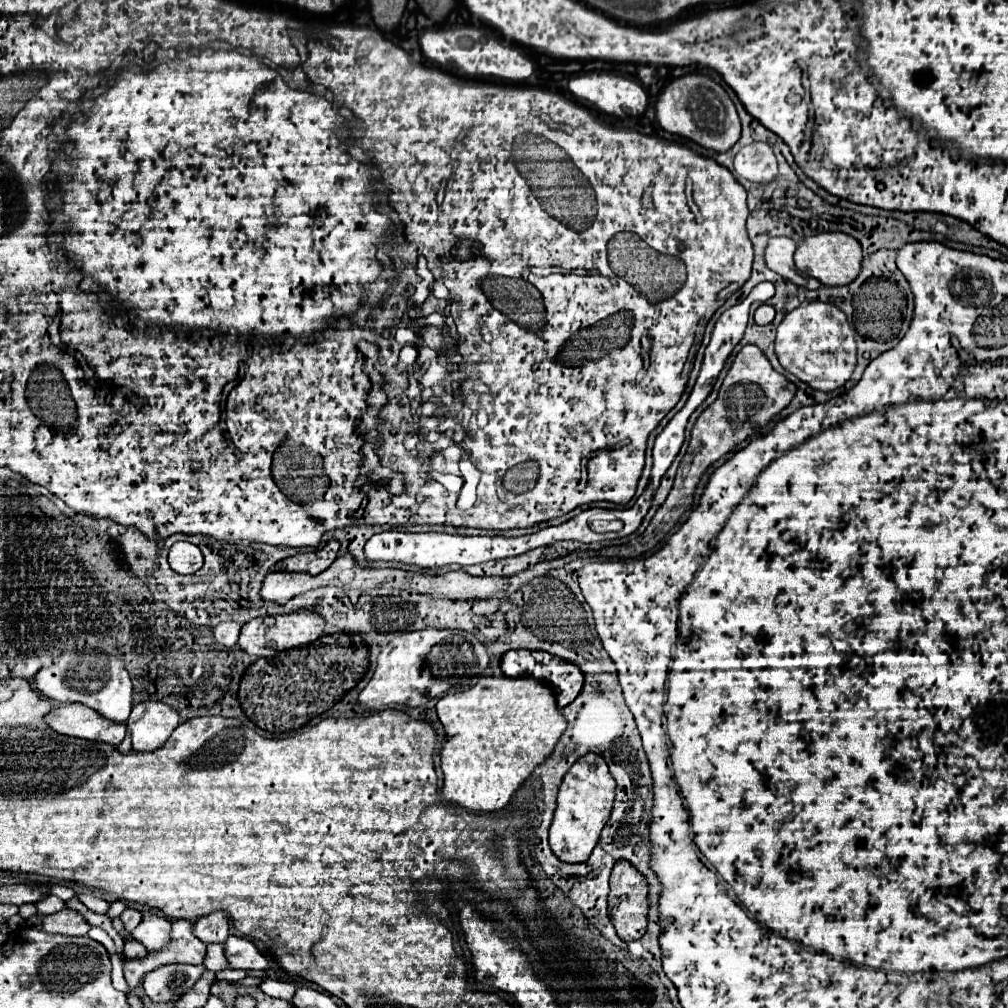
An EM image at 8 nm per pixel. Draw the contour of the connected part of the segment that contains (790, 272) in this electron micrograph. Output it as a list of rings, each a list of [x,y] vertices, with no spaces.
[[[770,237],[768,247],[766,247],[766,255],[764,255],[768,269],[772,269],[774,273],[792,281],[798,287],[818,289],[822,285],[820,281],[816,281],[812,277],[804,277],[796,269],[794,251],[796,251],[796,243],[790,237]]]

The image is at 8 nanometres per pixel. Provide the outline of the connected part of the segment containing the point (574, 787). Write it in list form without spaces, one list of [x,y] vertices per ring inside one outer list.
[[[588,753],[570,767],[560,785],[558,805],[554,811],[554,821],[550,825],[550,849],[558,859],[562,859],[564,863],[582,863],[590,857],[600,839],[602,827],[610,819],[616,795],[614,791],[616,781],[612,779],[602,755]]]

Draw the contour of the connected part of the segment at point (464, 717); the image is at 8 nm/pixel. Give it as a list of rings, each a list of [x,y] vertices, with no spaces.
[[[482,677],[482,681],[474,687],[442,697],[436,703],[436,711],[448,737],[440,753],[444,771],[442,797],[480,813],[506,809],[518,787],[550,757],[566,729],[566,719],[554,701],[554,693],[548,685],[533,677]]]

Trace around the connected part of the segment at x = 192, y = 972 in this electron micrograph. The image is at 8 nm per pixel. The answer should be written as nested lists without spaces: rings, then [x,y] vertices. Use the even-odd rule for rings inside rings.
[[[164,965],[142,979],[142,987],[152,1001],[172,1003],[180,999],[206,971],[204,965]]]

